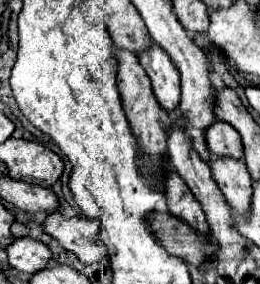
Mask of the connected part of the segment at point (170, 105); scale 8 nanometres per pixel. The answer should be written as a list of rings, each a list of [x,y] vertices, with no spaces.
[[[151,45],[145,53],[141,53],[139,61],[151,79],[151,87],[159,105],[171,113],[179,105],[179,93],[181,93],[175,65],[169,63],[169,57],[165,57],[165,53],[157,49],[157,45]]]

